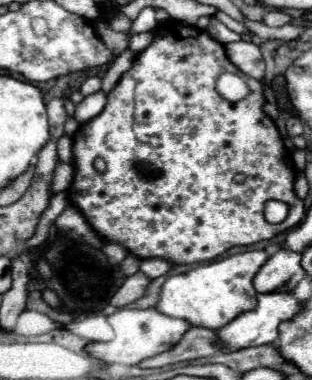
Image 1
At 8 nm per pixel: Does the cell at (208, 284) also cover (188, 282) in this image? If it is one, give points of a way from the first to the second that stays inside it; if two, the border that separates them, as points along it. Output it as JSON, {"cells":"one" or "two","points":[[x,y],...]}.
{"cells":"one","points":[[200,287]]}

